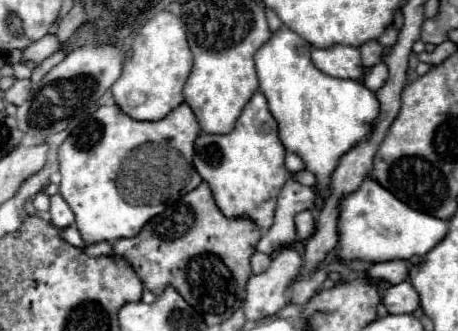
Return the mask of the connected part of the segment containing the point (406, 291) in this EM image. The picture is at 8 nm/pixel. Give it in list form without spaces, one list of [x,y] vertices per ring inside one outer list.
[[[401,282],[385,292],[383,304],[389,314],[413,314],[419,308],[419,294],[409,282]]]

